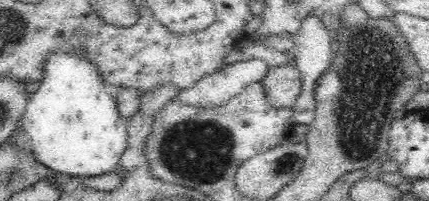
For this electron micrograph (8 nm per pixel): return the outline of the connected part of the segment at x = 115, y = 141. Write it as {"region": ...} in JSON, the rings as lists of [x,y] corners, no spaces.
{"region":[[[67,51],[49,53],[44,60],[44,66],[45,74],[41,84],[28,98],[25,112],[19,120],[31,139],[35,159],[51,169],[54,174],[65,178],[84,179],[117,170],[119,159],[128,145],[128,121],[120,116],[115,97],[105,90],[106,83],[99,77],[96,66],[87,59]]]}

